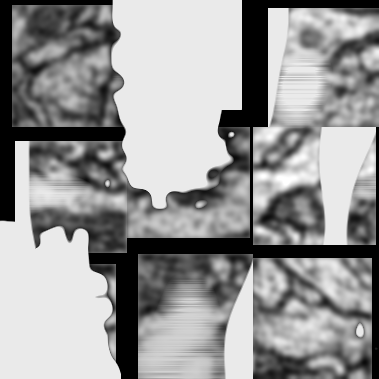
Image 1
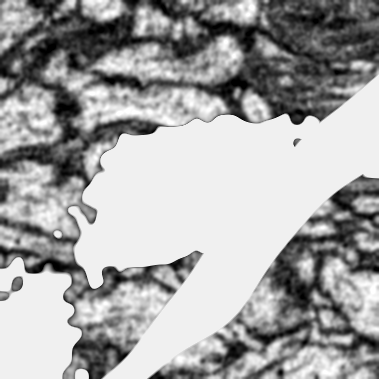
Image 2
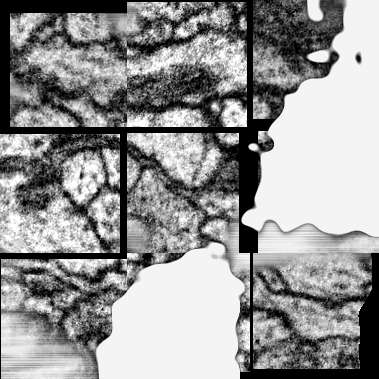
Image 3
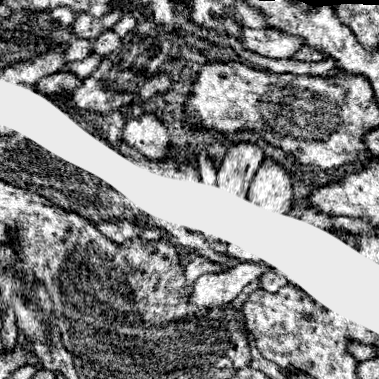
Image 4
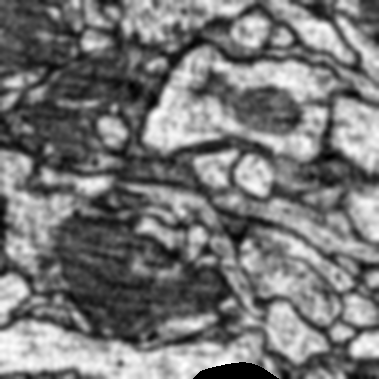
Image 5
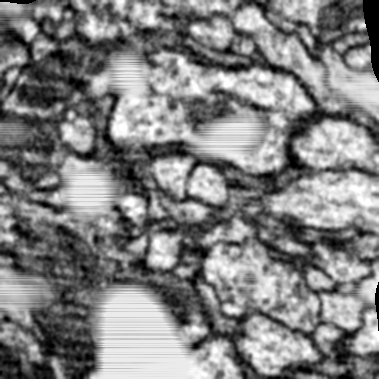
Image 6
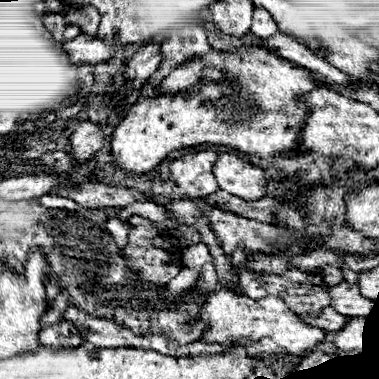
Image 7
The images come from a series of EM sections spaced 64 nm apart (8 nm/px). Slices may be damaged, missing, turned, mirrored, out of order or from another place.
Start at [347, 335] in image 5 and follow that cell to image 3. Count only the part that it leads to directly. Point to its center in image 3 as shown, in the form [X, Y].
[39, 304]

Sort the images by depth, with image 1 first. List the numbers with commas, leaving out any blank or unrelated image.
1, 3, 2, 7, 5, 6, 4

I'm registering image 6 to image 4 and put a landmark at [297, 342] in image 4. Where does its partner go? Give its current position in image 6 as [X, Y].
[262, 292]

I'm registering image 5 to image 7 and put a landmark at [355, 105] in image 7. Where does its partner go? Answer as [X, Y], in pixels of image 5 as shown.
[369, 112]

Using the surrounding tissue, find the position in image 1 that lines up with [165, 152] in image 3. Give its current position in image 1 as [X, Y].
[333, 40]

